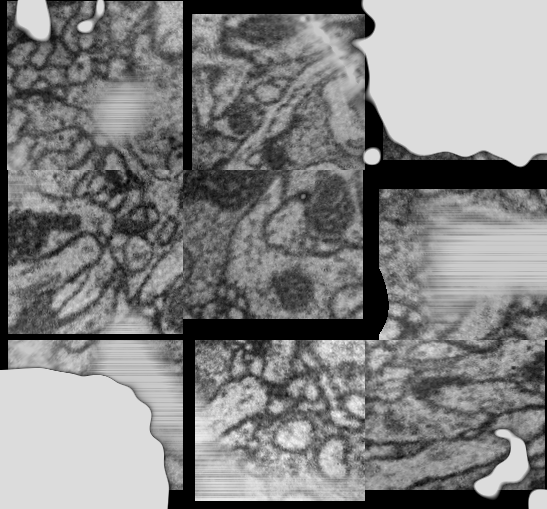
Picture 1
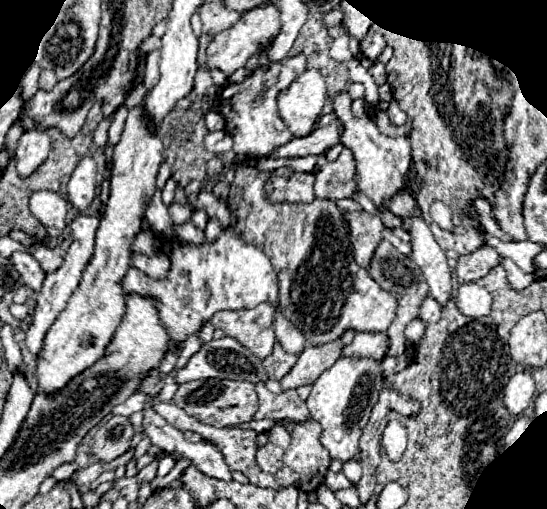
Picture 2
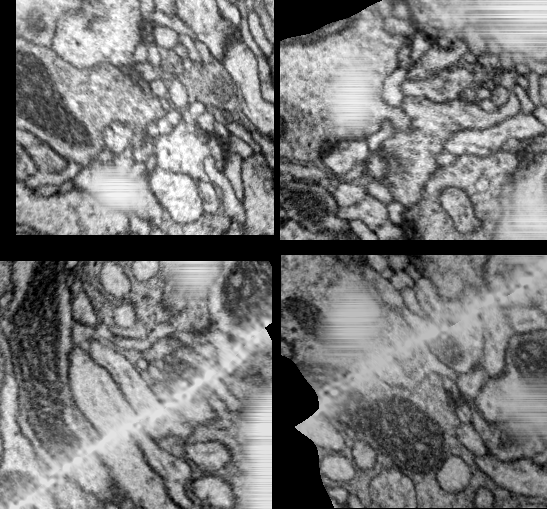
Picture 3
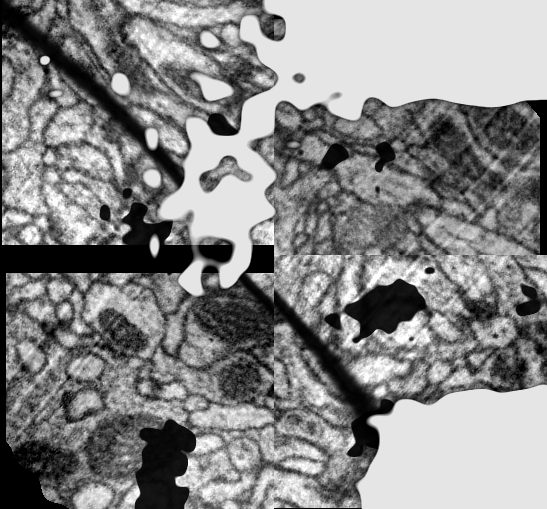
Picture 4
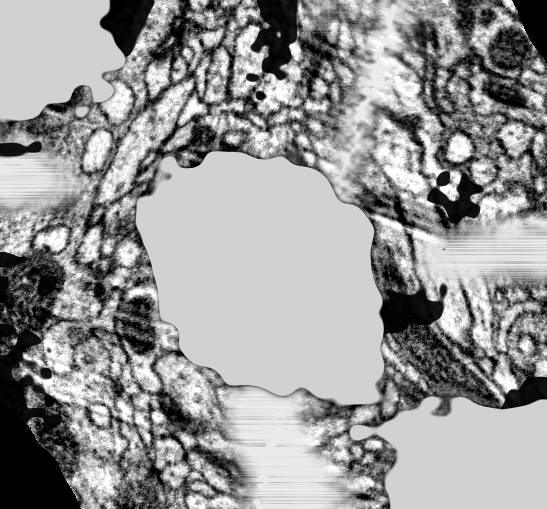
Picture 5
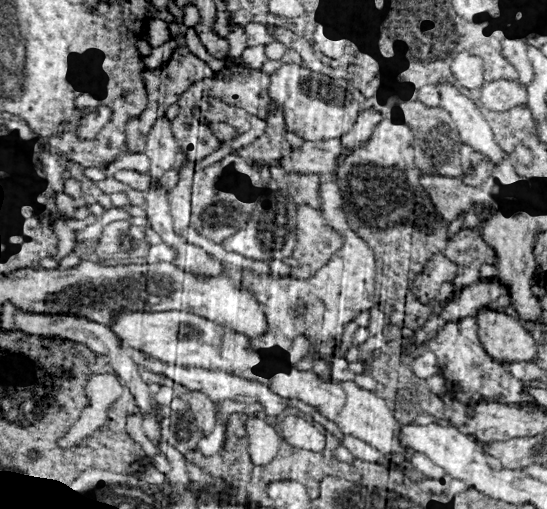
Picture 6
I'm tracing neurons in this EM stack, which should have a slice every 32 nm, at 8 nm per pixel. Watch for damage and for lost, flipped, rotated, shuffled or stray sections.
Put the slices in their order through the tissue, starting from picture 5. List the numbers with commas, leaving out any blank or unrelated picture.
5, 3, 2, 6, 4, 1

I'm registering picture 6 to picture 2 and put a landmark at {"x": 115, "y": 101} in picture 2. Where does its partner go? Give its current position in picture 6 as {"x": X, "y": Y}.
{"x": 377, "y": 468}

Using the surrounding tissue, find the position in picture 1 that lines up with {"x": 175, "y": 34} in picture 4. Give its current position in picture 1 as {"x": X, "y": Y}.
{"x": 308, "y": 55}

